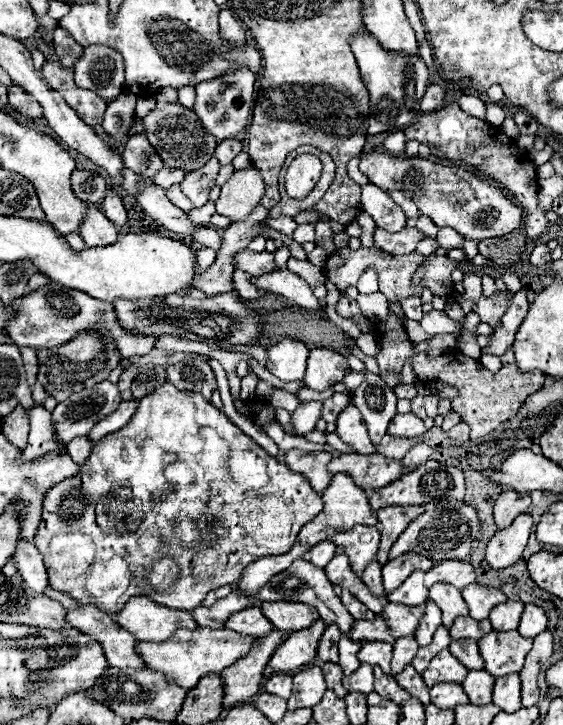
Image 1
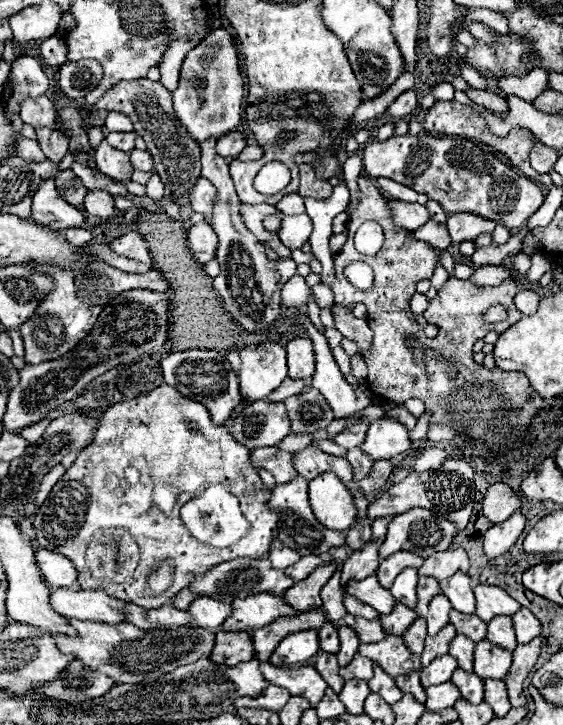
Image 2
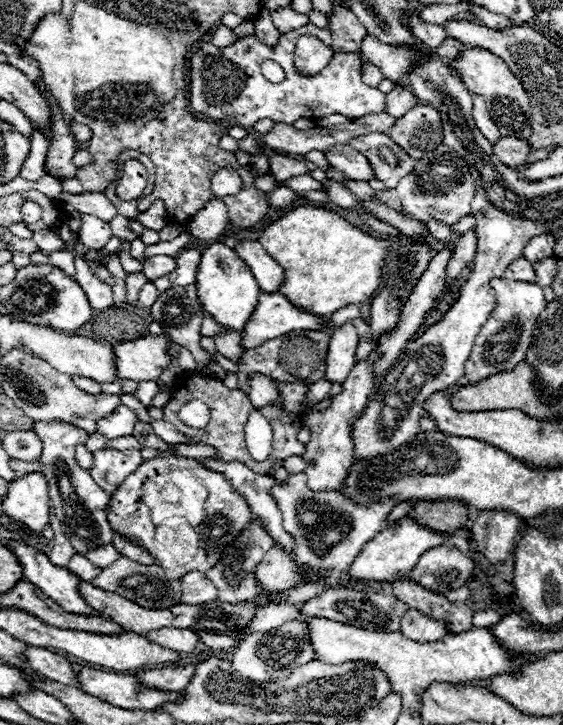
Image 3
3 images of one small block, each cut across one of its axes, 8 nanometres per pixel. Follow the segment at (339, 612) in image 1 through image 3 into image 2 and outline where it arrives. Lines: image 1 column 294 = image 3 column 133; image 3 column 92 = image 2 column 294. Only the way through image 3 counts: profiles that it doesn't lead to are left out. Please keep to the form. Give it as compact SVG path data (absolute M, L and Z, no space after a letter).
M236 558L236 560L222 562L218 566L214 566L204 576L198 576L190 584L190 590L194 594L200 594L200 596L212 596L212 598L222 600L222 602L232 602L234 598L248 598L248 596L262 594L262 592L268 592L272 596L282 596L294 584L296 584L294 578L288 578L282 570L274 570L272 564L266 558L264 560L256 560L256 558Z

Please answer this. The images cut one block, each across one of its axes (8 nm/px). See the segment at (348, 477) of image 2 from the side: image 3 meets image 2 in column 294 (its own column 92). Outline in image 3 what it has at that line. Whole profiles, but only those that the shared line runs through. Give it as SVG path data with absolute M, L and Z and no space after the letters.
M82 444L82 446L76 446L74 456L76 456L78 466L82 466L82 468L86 468L86 470L92 470L92 466L94 466L94 456L92 456L92 452L90 452L84 444Z

